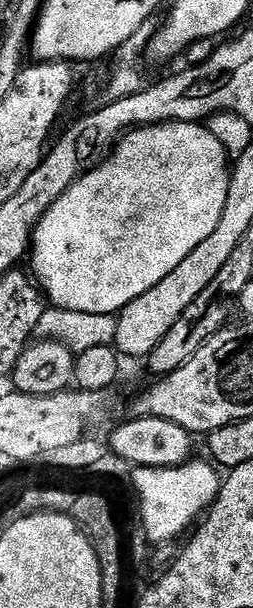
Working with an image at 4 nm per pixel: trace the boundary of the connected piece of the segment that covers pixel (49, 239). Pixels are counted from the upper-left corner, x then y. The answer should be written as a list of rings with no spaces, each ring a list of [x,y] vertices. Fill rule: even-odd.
[[[165,121],[162,125],[145,125],[137,127],[124,134],[116,143],[107,161],[103,161],[96,168],[84,173],[72,183],[65,193],[48,208],[46,215],[36,224],[36,230],[32,232],[30,242],[30,261],[32,257],[32,269],[35,280],[41,290],[46,294],[47,300],[57,309],[69,309],[70,311],[90,311],[96,315],[119,314],[131,301],[138,299],[138,295],[146,295],[150,287],[158,287],[202,239],[206,239],[218,227],[218,219],[222,219],[222,211],[226,207],[226,195],[230,184],[230,158],[222,143],[214,139],[207,124],[195,121]]]

